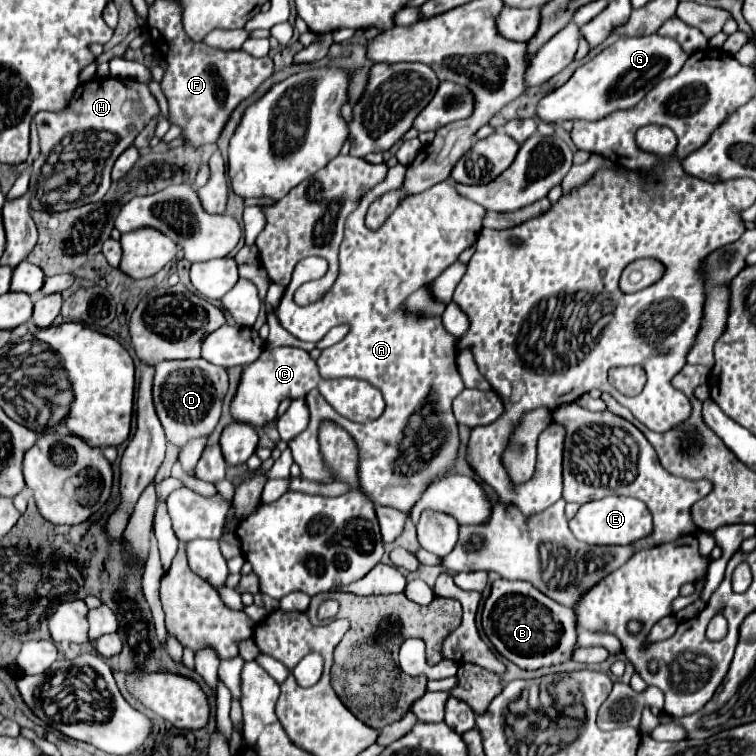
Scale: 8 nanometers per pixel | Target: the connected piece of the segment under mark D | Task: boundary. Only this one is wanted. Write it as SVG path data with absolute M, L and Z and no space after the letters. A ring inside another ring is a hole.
M189 359L185 361L161 361L155 365L155 379L153 379L153 403L157 417L165 429L167 441L183 447L187 441L211 435L219 417L223 399L229 389L229 377L225 367L211 365L203 359L195 359L197 373L191 373L189 379Z

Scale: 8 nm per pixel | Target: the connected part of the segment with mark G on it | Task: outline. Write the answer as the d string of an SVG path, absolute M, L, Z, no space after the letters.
M657 33L647 37L621 37L613 45L603 49L599 55L595 55L591 61L581 65L565 85L561 85L559 89L555 89L539 101L539 121L597 121L613 111L635 107L661 79L679 73L687 57L689 55L681 49L681 45L675 39L661 37Z

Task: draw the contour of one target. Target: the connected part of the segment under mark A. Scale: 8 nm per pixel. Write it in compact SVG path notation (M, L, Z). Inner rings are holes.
M403 165L391 167L385 181L369 189L345 221L345 237L339 247L339 275L323 299L305 307L294 301L294 292L305 281L319 279L327 271L325 259L307 257L295 266L291 281L275 309L279 325L303 341L319 341L327 329L349 323L349 335L325 349L317 359L319 371L325 379L365 379L383 391L387 403L379 419L369 425L359 425L341 417L317 391L311 391L305 397L311 411L309 427L289 441L293 461L301 467L301 477L317 483L335 481L335 475L319 449L319 425L323 421L333 421L347 429L357 445L361 487L377 505L395 509L411 509L421 499L421 491L429 485L429 477L437 477L453 465L459 449L459 435L451 401L465 387L455 363L457 337L445 331L439 317L425 319L403 315L401 303L413 291L439 277L469 245L475 243L485 217L481 205L461 197L451 183L443 181L419 195L403 199L401 207L397 207L377 231L371 231L365 225L367 207L375 197L399 189L403 177ZM407 393L413 393L413 397L407 399Z

